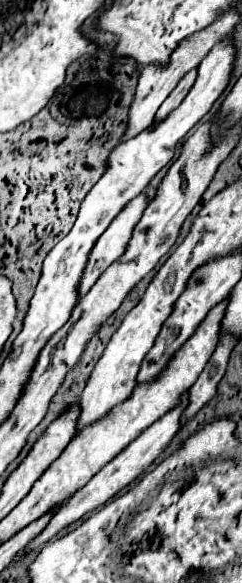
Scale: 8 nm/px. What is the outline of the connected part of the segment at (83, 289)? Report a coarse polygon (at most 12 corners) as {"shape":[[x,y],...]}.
{"shape":[[137,196],[99,236],[79,280],[77,300],[123,254],[147,198]]}

